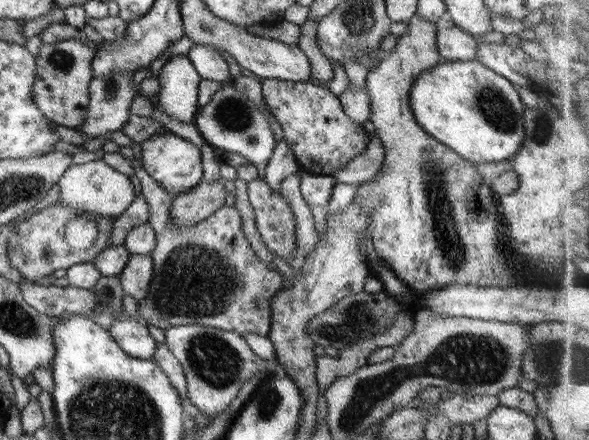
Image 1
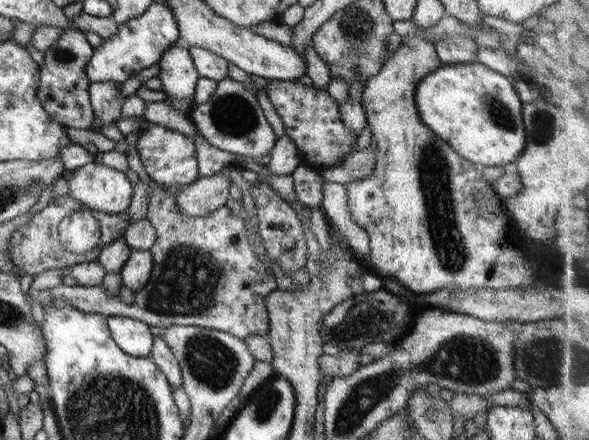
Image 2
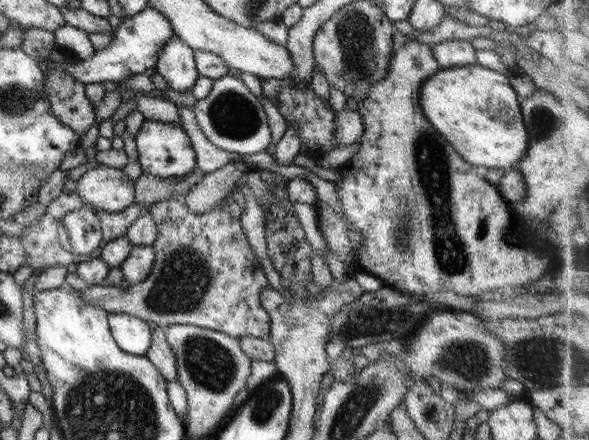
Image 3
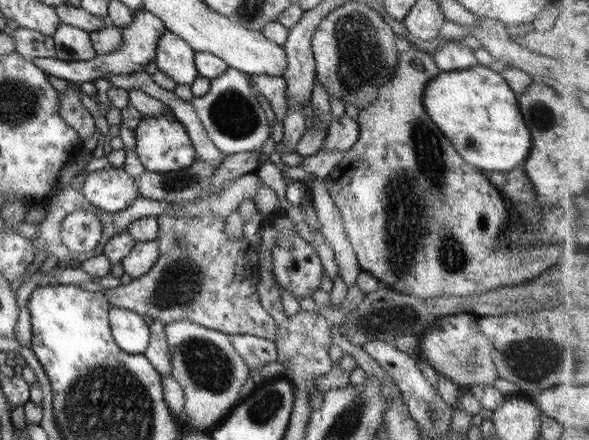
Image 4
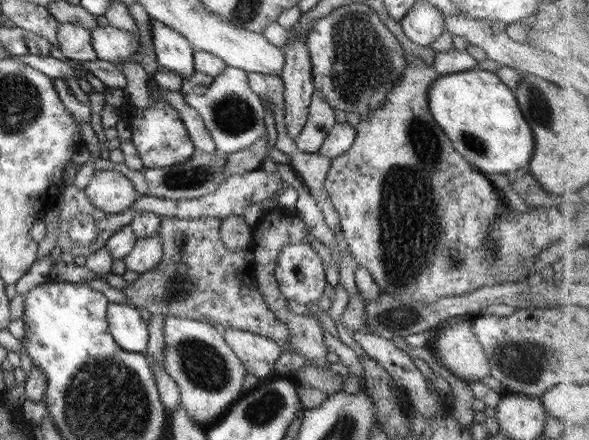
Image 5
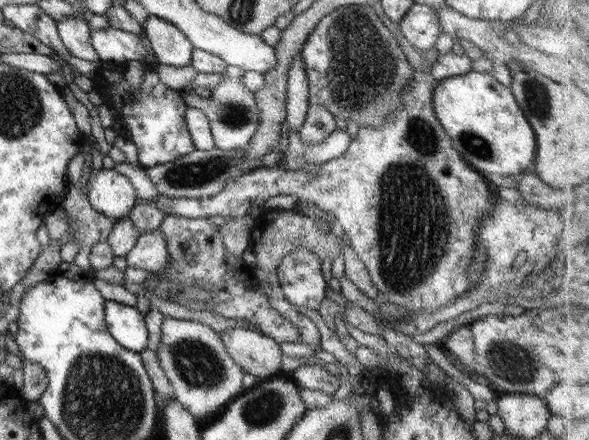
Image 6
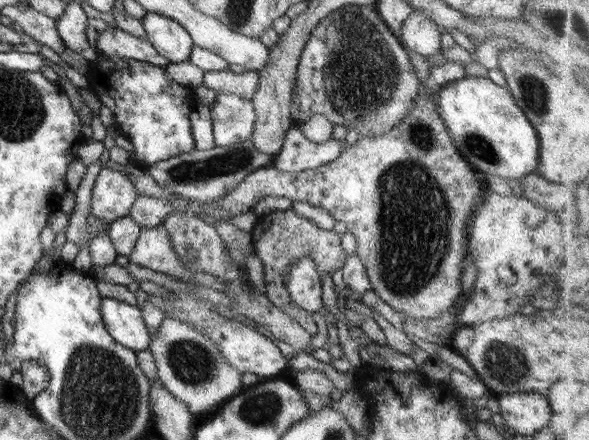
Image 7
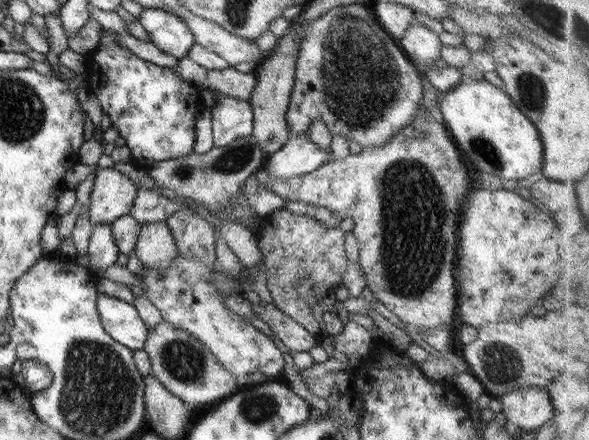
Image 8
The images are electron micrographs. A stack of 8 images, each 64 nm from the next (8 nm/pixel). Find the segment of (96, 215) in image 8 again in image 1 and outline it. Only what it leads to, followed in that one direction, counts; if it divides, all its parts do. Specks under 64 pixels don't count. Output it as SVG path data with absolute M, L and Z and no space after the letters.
M94 160L85 164L71 165L60 177L59 202L77 212L88 212L91 216L106 216L115 219L119 217L136 197L130 177L114 170L103 160Z

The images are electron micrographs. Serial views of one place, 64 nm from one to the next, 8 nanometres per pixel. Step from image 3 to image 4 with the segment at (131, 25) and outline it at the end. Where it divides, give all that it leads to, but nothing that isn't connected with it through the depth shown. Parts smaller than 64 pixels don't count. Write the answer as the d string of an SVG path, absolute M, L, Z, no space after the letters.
M143 9L135 15L130 25L122 27L122 45L116 47L112 53L108 55L96 55L92 60L85 61L67 61L58 60L58 58L32 58L30 61L36 64L38 68L42 69L45 73L57 78L62 78L73 83L92 82L97 78L102 78L104 74L126 74L136 72L136 70L144 71L144 67L148 66L150 62L155 62L156 48L158 48L158 40L160 36L166 32L167 28L164 22L150 11Z

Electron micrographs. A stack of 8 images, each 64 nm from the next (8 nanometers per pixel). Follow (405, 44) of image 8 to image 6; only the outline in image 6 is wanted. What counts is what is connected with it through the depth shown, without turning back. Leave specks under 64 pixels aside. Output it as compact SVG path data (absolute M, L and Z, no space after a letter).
M414 3L399 24L408 42L424 52L436 46L443 32L436 9L427 4Z

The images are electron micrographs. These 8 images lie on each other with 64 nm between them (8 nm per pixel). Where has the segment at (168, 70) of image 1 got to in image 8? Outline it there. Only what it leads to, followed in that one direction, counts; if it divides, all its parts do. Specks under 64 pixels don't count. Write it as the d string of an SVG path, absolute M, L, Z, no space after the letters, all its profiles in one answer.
M144 8L137 18L150 34L150 41L162 52L172 54L174 58L186 57L195 43L194 34L188 28L188 24L172 12L158 8Z

